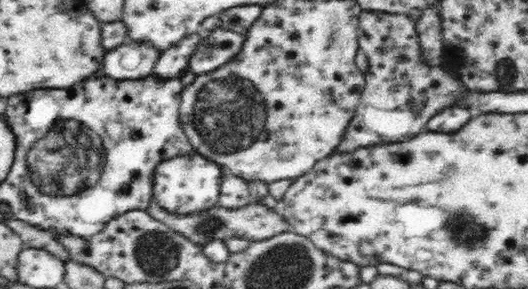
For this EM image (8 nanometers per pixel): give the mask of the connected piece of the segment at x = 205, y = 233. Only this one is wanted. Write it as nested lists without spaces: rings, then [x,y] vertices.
[[[153,200],[147,212],[156,218],[156,220],[163,222],[182,236],[185,236],[190,242],[201,246],[213,240],[220,239],[225,241],[234,237],[257,241],[290,230],[289,224],[280,216],[279,209],[268,209],[261,202],[252,202],[247,205],[242,206],[242,208],[232,208],[231,210],[230,208],[216,204],[216,206],[208,208],[208,210],[199,210],[192,214],[173,214],[161,208]]]

